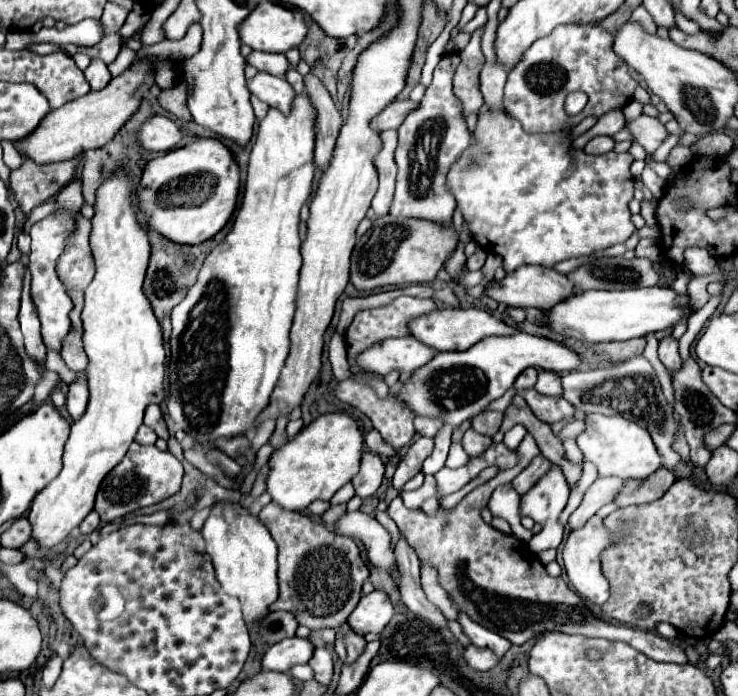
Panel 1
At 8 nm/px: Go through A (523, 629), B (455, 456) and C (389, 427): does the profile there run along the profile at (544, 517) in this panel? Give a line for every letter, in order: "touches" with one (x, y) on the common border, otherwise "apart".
A: touches (530, 549)
B: apart
C: apart

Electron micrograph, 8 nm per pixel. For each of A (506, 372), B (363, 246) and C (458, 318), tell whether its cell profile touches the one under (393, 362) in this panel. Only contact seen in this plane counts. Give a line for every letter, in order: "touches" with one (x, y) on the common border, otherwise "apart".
A: touches (424, 364)
B: apart
C: touches (422, 342)

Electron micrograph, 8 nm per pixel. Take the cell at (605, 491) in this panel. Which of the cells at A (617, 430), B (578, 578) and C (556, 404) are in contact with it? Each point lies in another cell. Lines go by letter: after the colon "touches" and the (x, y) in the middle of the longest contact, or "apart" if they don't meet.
A: touches (610, 476)
B: touches (584, 524)
C: apart

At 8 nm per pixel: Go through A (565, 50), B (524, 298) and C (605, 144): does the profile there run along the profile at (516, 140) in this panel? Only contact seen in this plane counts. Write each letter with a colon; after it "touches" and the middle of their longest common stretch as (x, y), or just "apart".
A: touches (528, 132)
B: touches (529, 265)
C: touches (596, 153)

